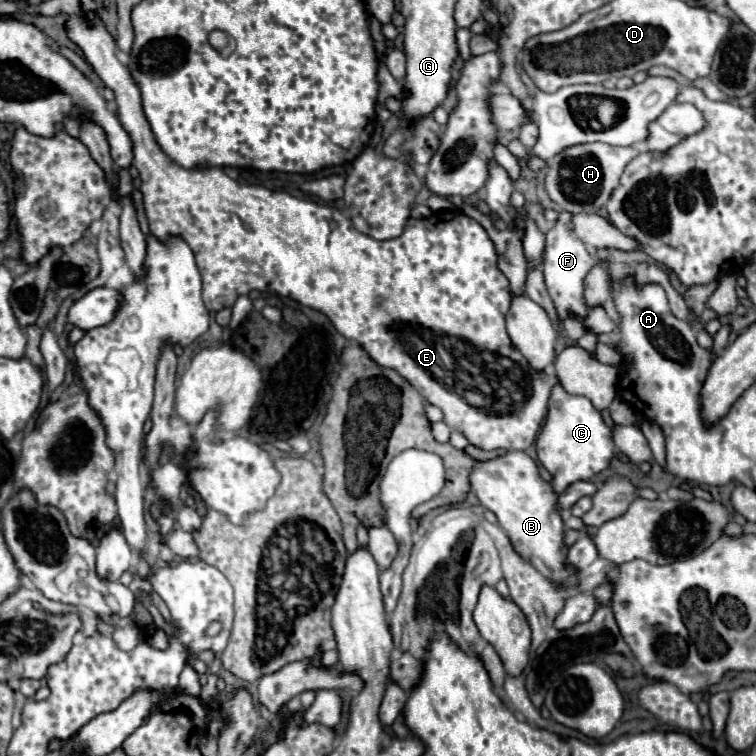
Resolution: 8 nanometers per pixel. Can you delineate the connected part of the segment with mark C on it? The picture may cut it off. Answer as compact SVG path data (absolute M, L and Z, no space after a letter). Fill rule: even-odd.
M556 385L548 401L546 423L536 439L536 451L538 461L552 475L552 489L560 495L568 485L588 481L596 473L604 471L614 457L616 447L612 441L612 429L604 425L600 411L596 411L586 397L568 395L560 385Z

